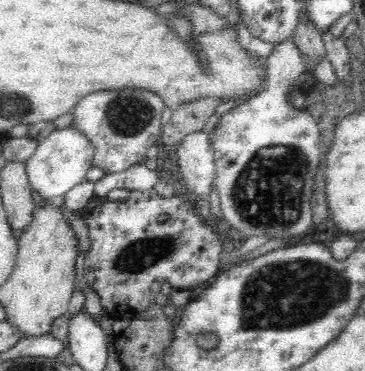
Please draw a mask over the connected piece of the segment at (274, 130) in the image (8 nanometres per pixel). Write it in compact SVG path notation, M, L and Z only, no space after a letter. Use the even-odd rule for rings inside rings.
M293 36L275 41L264 63L266 88L219 117L209 132L214 148L216 188L220 196L223 219L244 237L286 238L306 233L313 222L311 210L312 183L319 170L319 129L311 115L288 104L294 81L306 71L305 55Z

